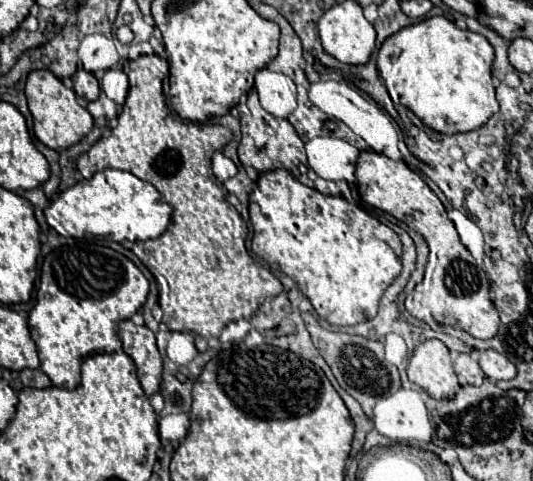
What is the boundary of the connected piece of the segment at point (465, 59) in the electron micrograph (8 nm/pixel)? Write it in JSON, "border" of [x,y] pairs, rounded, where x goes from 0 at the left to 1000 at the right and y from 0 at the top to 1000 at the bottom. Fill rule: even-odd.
{"border":[[[805,35],[756,64],[734,73],[707,114],[707,143],[737,210],[771,227],[805,268],[824,277],[872,277],[899,268],[914,247],[936,231],[929,206],[929,181],[921,173],[921,131],[929,123],[921,89],[884,64],[857,60],[850,44],[835,35]]]}

